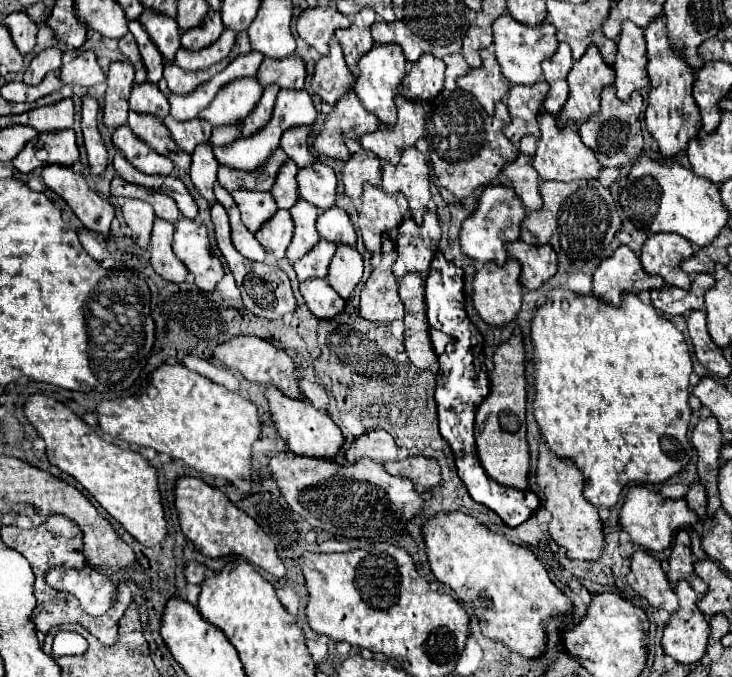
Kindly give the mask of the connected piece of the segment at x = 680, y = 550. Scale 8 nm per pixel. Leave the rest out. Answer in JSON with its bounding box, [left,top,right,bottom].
[667,529,707,595]

